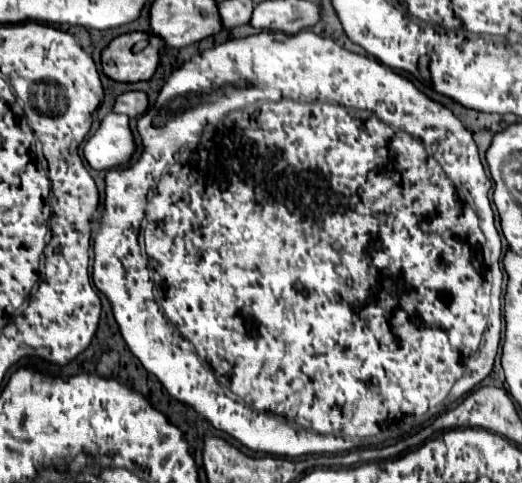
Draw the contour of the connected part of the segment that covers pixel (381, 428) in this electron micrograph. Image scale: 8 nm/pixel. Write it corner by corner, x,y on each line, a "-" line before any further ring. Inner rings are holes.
310,30
298,32
294,36
288,36
284,32
260,32
260,34
246,36
246,38
228,40
216,48
210,48
210,50
190,58
182,68
178,68
168,78
168,82
162,86
162,90
156,98
156,104
150,106
144,112
144,116
138,120
138,132
142,136
142,144
146,146
142,158
136,164
130,164
126,168
118,168
118,170
110,170
106,174
106,194
110,194
110,196
106,196
106,212
102,218
102,226
94,238
92,280
94,280
96,288
108,296
112,310
114,310
114,318
120,326
120,332
122,332
130,352
142,362
142,366
150,374
154,374
164,384
164,388
170,392
170,396
196,408
196,412
200,416
204,416
214,428
228,432
230,436
234,436
246,448
250,448
254,452
266,452
266,454
290,456
290,458
298,458
298,456
306,456
306,454
338,454
338,452
348,452
352,448
374,446
374,444
380,444
386,440
402,438
404,434
408,434
414,428
414,422
418,422
422,416
424,418
420,420
420,424
428,418
428,412
430,412
430,416
436,416
438,412
446,410
452,402
462,398
460,394
470,392
480,380
484,380
490,374
490,370
494,366
494,356
498,352
498,344
502,339
503,328
501,320
503,273
500,270
502,243
494,223
490,201
492,182
488,180
488,176
484,172
484,166
480,162
478,148
472,140
472,134
462,126
462,122
446,106
434,102
420,88
416,88
408,76
398,74
388,66
382,66
372,56
350,52
350,50
338,46
332,38
322,38
-
144,210
146,210
146,220
148,220
148,226
144,230
144,246
146,246
148,258
144,256
144,252
140,248
140,238
138,238
-
290,286
294,288
294,300
292,300
-
212,340
216,344
206,346
206,342
212,342
-
468,372
474,372
474,376
464,378

